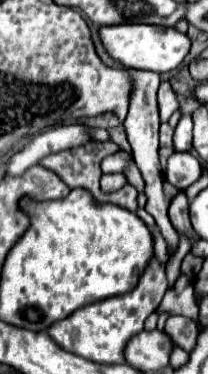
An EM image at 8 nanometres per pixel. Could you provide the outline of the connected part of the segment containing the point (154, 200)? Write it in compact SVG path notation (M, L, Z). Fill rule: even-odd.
M130 71L132 79L134 79L134 87L132 87L132 101L130 101L130 111L128 117L124 121L126 127L126 135L128 135L128 143L132 147L132 159L136 163L136 167L142 173L144 179L144 193L148 197L146 203L146 211L154 217L156 225L160 227L162 237L166 239L168 245L168 255L174 255L176 247L178 247L178 235L176 229L172 227L170 219L168 219L168 203L172 203L172 199L176 197L176 189L174 187L164 187L164 177L160 171L160 161L158 161L158 103L156 103L156 91L160 85L160 77L152 71Z

